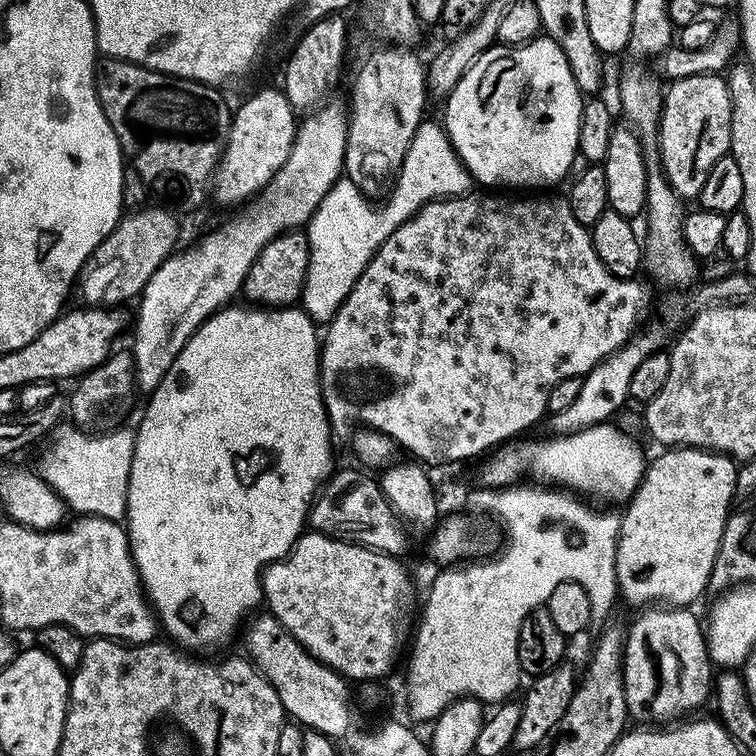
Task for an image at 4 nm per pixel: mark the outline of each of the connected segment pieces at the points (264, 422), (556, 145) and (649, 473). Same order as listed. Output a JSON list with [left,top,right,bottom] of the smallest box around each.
[[126,306,334,654],[442,34,582,190],[616,448,737,606]]

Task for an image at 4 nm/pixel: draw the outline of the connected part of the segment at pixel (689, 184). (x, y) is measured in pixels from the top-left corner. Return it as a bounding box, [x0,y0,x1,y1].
[660,74,732,201]

